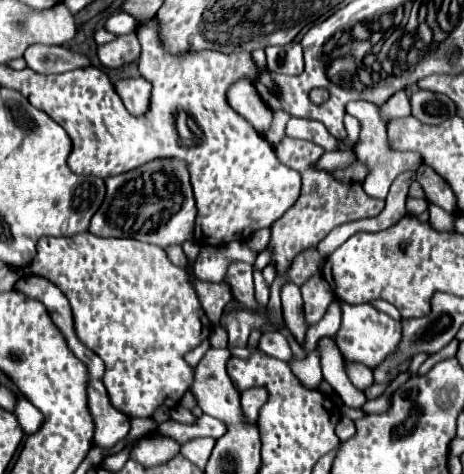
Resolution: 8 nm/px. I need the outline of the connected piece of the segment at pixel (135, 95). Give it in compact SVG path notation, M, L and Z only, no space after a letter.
M142 77L120 79L114 83L116 93L120 95L124 107L134 116L140 116L148 111L150 105L150 85Z

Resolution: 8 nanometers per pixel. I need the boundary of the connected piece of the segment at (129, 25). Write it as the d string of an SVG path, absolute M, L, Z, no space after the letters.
M116 13L116 15L108 17L108 21L104 23L104 29L114 33L114 35L116 33L118 35L132 33L132 31L136 31L136 19L132 15L128 15L128 13Z

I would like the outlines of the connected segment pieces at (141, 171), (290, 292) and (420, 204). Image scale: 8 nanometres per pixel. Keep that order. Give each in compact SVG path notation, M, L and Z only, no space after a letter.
M154 159L138 169L106 179L106 197L94 217L88 233L98 237L130 237L160 247L182 245L192 239L196 205L184 161Z
M286 283L282 287L280 293L282 299L282 317L284 317L284 325L286 329L292 333L292 337L302 343L308 331L308 323L304 321L304 311L300 311L302 307L302 297L300 297L300 287L294 283Z
M408 197L406 209L408 209L410 215L420 215L420 213L424 213L428 209L428 201L426 199L412 199L412 197Z

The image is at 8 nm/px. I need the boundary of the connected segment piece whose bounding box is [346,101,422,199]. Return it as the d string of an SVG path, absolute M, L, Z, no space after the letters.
M350 101L346 111L360 121L360 137L354 145L354 153L358 159L362 159L366 165L370 165L370 175L362 181L362 189L366 195L372 195L376 199L386 199L392 181L404 171L416 171L422 164L422 157L418 153L412 153L412 151L392 151L388 147L386 125L380 119L376 105L366 103L366 101Z

